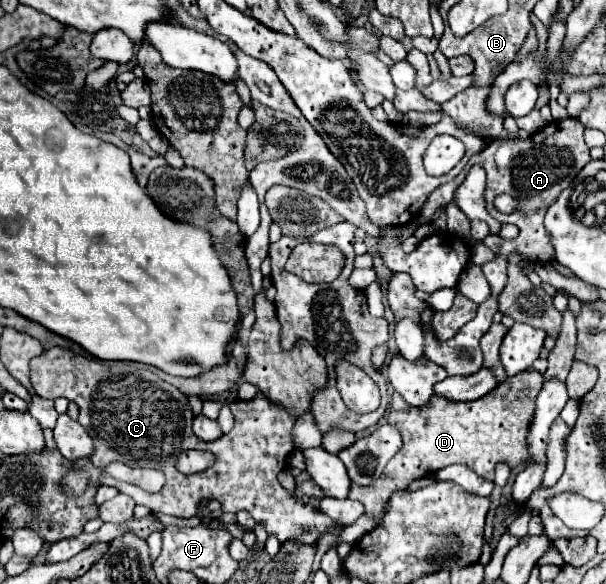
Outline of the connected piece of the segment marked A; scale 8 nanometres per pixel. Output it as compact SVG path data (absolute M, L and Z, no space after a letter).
M566 118L562 122L552 122L544 130L532 134L526 140L520 138L498 138L494 140L484 152L477 153L469 159L467 166L452 181L442 184L428 196L428 200L422 206L422 216L432 216L438 208L454 202L455 191L464 181L465 176L472 166L480 164L486 170L486 210L496 220L504 220L494 206L492 200L498 194L516 194L518 200L522 200L522 208L508 216L508 224L518 226L520 234L516 240L502 240L500 236L486 236L484 244L496 254L496 256L510 256L512 252L524 254L534 262L548 262L554 260L554 246L550 242L550 234L544 228L544 214L546 210L556 202L562 190L566 190L576 174L590 162L590 150L584 142L584 126L576 118Z

